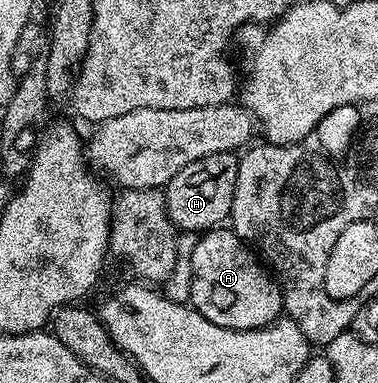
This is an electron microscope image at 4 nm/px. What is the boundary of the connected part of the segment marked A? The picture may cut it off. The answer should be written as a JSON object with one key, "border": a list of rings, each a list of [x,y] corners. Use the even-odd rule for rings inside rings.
{"border":[[[228,226],[214,227],[198,238],[191,256],[191,306],[194,311],[200,311],[215,325],[233,327],[236,331],[250,331],[260,327],[268,327],[277,322],[283,315],[283,300],[281,288],[275,285],[272,278],[265,279],[264,271],[257,265],[259,259],[256,254],[249,255],[250,248],[243,245],[242,240],[236,238]]]}

